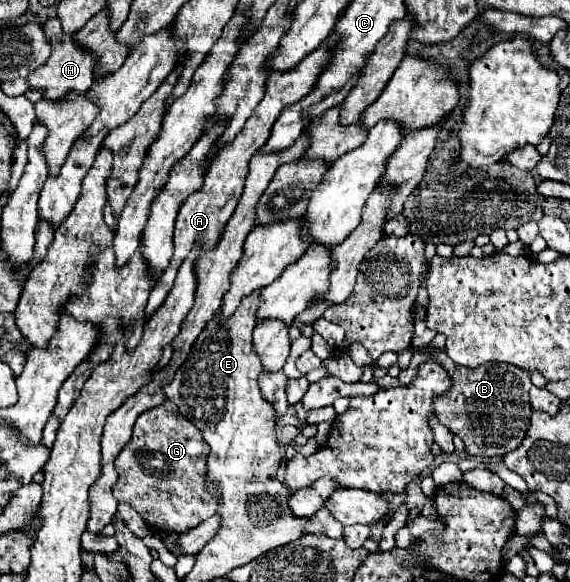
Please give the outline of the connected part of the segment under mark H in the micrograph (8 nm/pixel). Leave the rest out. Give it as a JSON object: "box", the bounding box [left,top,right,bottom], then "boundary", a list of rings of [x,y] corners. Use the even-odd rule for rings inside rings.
{"box":[27,17,95,101],"boundary":[[[57,17],[49,19],[43,25],[43,31],[47,33],[47,39],[51,43],[51,57],[47,59],[45,65],[35,69],[35,73],[31,73],[31,77],[27,77],[29,87],[31,89],[43,89],[47,101],[61,101],[69,91],[85,93],[87,89],[91,89],[91,85],[93,85],[93,75],[91,73],[93,73],[95,59],[87,51],[77,49],[77,45],[73,43],[73,37],[61,31],[61,23],[59,23]]]}

